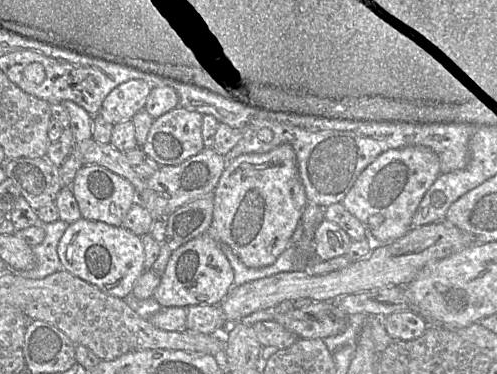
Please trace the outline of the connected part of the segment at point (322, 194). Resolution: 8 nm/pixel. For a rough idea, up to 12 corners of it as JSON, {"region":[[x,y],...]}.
{"region":[[171,78],[179,107],[243,132],[225,156],[296,154],[309,203],[341,203],[391,149],[465,168],[478,127],[249,106]]}

